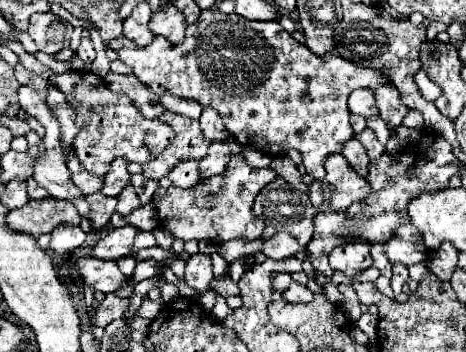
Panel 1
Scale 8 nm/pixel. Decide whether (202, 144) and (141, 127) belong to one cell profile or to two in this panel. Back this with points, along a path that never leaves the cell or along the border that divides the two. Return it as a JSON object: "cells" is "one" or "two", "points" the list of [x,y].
{"cells":"two","points":[[143,165],[154,160],[161,152],[165,151],[165,148],[168,148],[173,143],[175,131],[159,117]]}

